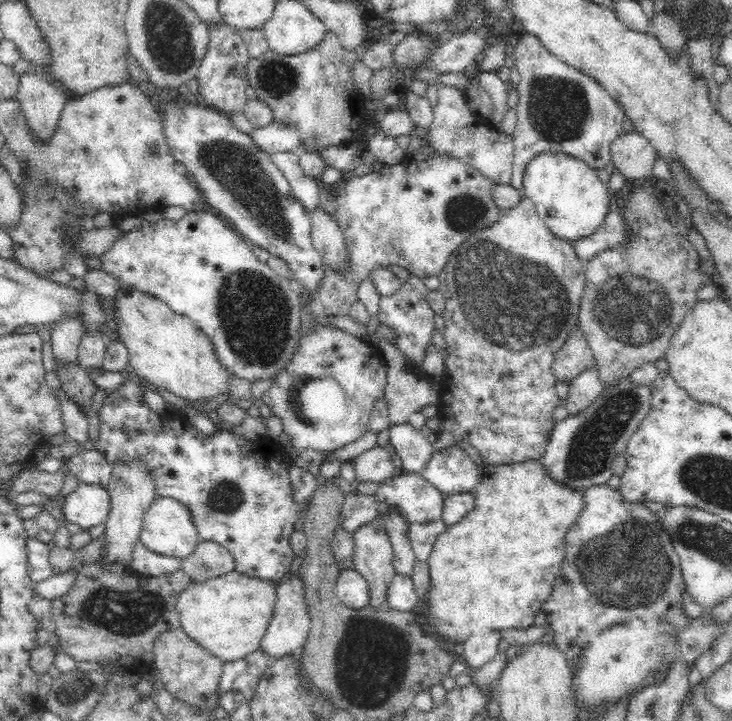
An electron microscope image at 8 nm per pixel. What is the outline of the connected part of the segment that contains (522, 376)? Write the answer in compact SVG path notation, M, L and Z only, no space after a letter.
M523 194L520 204L516 208L502 209L497 221L488 228L481 228L472 233L454 253L451 254L444 268L437 274L440 281L438 290L445 298L445 310L442 316L445 320L443 330L446 353L444 357L444 372L442 374L441 388L442 399L437 406L437 418L442 422L442 429L437 433L438 441L433 443L435 452L440 452L450 446L458 446L460 441L468 441L480 454L482 463L486 466L510 465L522 463L528 460L542 458L546 452L551 431L556 424L553 413L559 406L559 397L555 391L557 378L552 374L552 362L556 352L560 350L562 343L568 338L574 327L578 327L578 308L581 303L581 294L586 284L585 262L578 258L571 241L559 239L554 236L550 229L540 220L536 211L535 203Z

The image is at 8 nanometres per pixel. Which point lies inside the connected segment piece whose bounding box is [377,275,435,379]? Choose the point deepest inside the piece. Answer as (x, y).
(406, 312)

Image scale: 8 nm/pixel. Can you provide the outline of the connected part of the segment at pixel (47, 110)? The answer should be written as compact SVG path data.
M36 71L22 74L16 96L32 135L38 141L47 139L59 121L66 94Z

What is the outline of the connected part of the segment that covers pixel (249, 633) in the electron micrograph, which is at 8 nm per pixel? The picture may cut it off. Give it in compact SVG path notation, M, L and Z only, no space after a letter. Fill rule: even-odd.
M235 570L204 582L193 581L177 598L176 610L184 632L202 648L230 662L260 648L276 606L275 586Z

